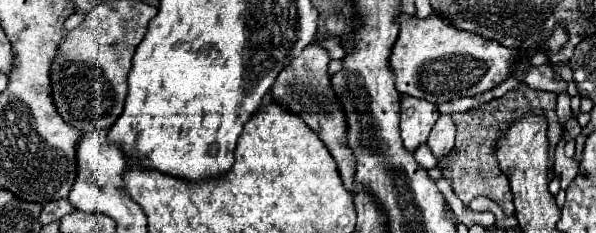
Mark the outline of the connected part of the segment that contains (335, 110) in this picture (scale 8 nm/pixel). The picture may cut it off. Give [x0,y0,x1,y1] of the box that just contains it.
[272,46,354,192]

